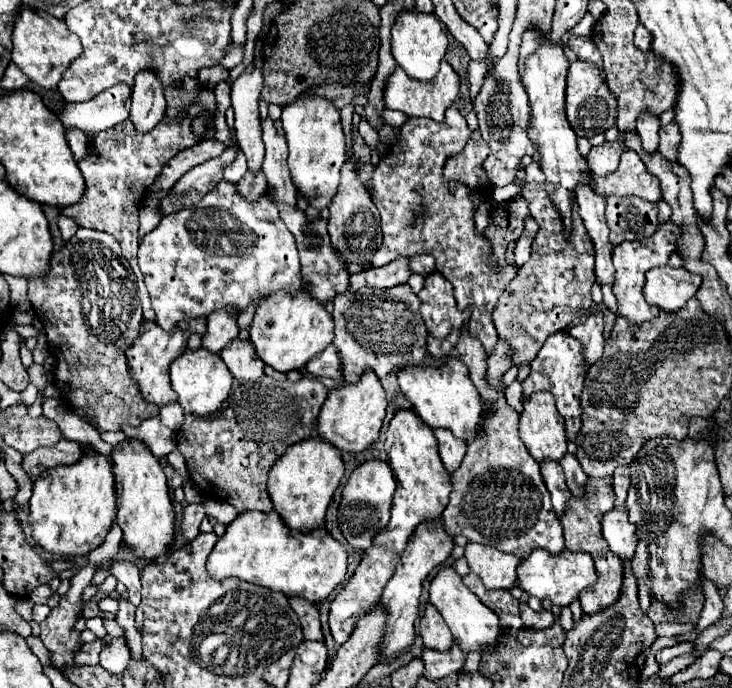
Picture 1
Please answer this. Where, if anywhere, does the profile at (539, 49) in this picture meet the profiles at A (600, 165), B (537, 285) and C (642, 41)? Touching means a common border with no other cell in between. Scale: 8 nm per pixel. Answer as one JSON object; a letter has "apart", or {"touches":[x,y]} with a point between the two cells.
{"A":{"touches":[589,167]},"B":{"touches":[560,214]},"C":"apart"}

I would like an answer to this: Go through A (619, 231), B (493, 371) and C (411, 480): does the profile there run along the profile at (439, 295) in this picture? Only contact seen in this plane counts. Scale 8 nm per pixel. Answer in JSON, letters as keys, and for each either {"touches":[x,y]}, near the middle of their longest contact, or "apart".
{"A":"apart","B":"apart","C":"apart"}

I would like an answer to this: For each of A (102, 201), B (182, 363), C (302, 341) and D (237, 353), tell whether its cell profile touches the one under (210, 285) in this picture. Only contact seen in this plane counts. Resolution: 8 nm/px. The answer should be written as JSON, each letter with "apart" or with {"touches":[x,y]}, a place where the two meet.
{"A":{"touches":[144,281]},"B":"apart","C":{"touches":[282,293]},"D":"apart"}

